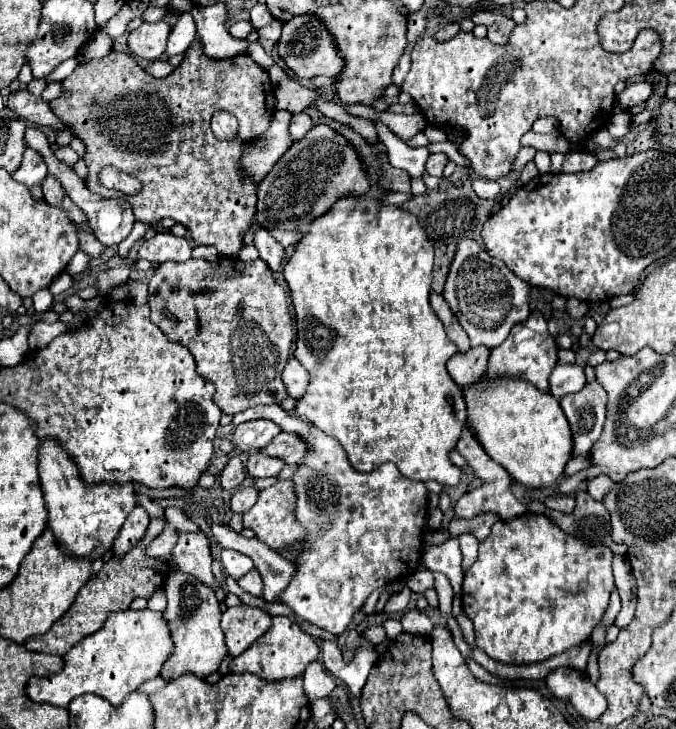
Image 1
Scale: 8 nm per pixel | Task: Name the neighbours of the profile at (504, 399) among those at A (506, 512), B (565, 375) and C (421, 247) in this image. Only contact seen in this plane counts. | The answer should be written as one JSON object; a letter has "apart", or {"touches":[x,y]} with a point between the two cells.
{"A":{"touches":[489,455]},"B":{"touches":[553,396]},"C":{"touches":[466,406]}}

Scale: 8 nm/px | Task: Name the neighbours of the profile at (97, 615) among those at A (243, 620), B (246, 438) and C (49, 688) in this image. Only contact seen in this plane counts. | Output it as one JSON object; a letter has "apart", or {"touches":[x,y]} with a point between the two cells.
{"A":"apart","B":"apart","C":{"touches":[97,629]}}

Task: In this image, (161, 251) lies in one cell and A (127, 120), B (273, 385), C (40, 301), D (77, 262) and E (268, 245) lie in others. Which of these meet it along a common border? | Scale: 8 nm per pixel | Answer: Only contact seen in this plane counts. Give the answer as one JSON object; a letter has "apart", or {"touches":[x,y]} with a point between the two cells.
{"A":{"touches":[190,240]},"B":{"touches":[175,261]},"C":"apart","D":"apart","E":"apart"}

